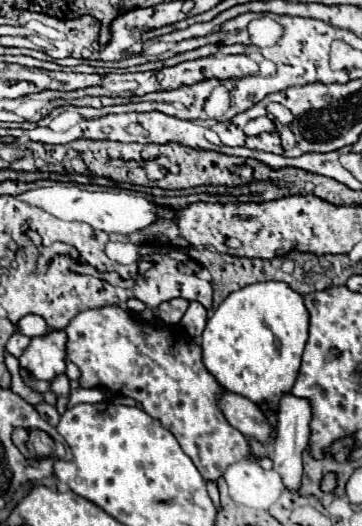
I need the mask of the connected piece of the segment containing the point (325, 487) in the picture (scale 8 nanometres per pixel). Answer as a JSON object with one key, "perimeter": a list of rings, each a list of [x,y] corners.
{"perimeter":[[[327,472],[327,474],[323,474],[323,478],[321,478],[321,490],[323,490],[323,492],[333,494],[335,488],[337,488],[337,484],[339,484],[339,478],[337,478],[335,472]]]}

